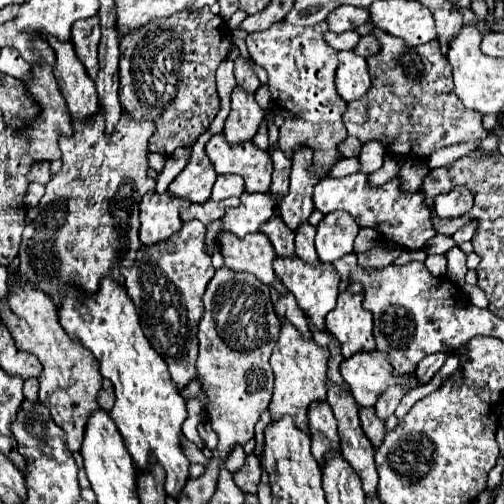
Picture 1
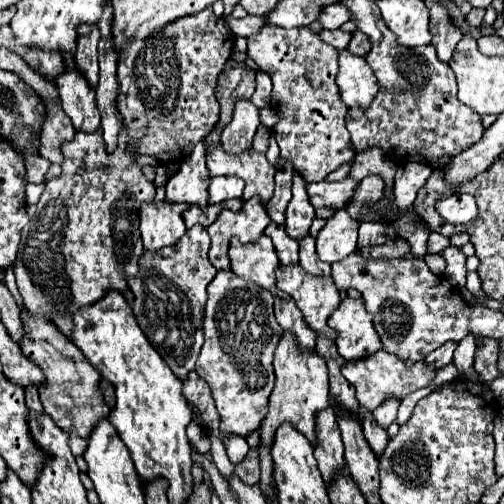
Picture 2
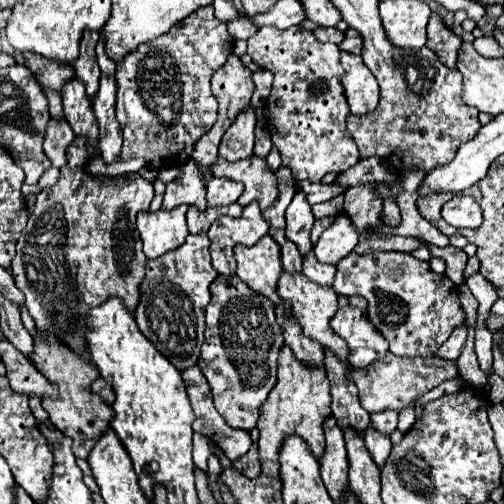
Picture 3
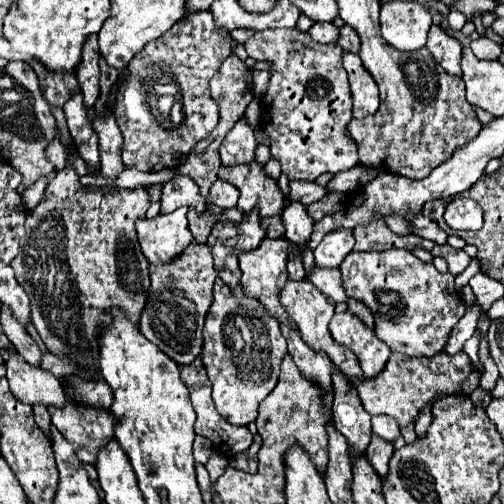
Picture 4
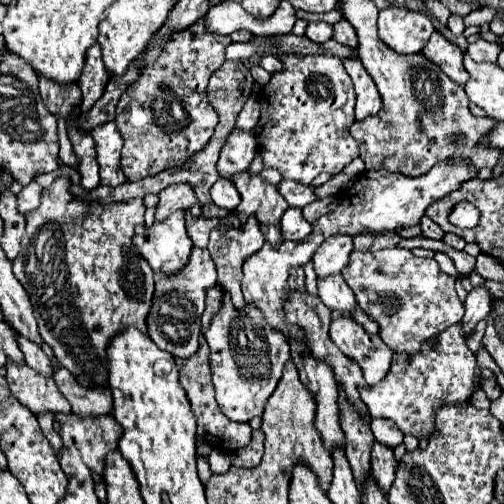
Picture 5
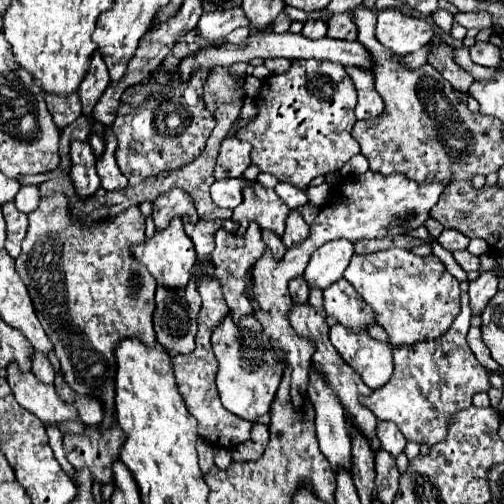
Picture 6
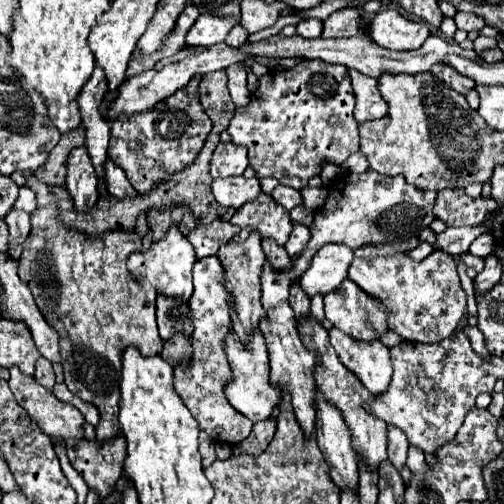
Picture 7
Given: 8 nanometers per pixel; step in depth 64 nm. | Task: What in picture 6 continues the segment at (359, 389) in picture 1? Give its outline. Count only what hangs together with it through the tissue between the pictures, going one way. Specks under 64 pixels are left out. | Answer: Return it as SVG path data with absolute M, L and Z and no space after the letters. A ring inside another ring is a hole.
M461 292L461 312L454 320L452 328L440 338L430 342L418 342L412 346L392 348L394 352L394 374L392 378L378 390L374 390L368 398L364 398L364 406L370 408L378 420L394 422L406 440L418 444L438 444L446 440L448 428L456 412L472 406L472 396L476 392L490 388L490 376L494 370L484 368L476 356L472 354L466 334L470 320L468 293Z

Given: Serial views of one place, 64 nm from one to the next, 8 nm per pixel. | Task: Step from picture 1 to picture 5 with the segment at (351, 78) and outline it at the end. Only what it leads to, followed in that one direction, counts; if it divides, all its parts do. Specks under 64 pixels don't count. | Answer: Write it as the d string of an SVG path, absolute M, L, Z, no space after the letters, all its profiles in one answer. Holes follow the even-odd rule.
M344 60L344 68L350 74L356 90L356 120L376 116L382 108L382 98L376 90L374 80L368 76L360 60Z

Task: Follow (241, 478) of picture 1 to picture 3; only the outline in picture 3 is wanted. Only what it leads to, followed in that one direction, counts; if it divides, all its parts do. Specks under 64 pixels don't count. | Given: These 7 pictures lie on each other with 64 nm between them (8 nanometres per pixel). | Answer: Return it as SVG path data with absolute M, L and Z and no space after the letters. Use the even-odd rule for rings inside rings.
M254 442L248 450L248 454L240 456L238 460L232 462L236 470L240 470L248 478L256 478L260 474L260 462L258 462L258 442Z

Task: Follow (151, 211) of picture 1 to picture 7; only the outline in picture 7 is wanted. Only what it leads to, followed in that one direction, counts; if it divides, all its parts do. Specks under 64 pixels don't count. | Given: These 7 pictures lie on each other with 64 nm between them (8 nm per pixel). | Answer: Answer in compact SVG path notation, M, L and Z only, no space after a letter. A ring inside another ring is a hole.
M170 226L166 236L152 244L148 252L136 252L128 258L128 270L136 280L148 280L158 294L176 298L180 302L188 302L192 296L192 266L196 262L196 254L192 244L182 236L178 226Z

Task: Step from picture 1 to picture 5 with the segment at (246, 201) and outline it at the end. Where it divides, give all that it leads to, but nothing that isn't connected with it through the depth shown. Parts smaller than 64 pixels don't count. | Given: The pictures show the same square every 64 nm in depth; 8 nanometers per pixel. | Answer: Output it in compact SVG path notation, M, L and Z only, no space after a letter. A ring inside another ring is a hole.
M254 216L248 218L244 228L218 226L210 234L208 250L210 250L210 256L212 256L214 264L216 264L218 282L230 294L232 304L236 304L236 308L244 308L244 304L246 304L246 300L242 298L242 290L240 290L240 284L242 284L242 264L244 264L244 260L248 260L248 256L256 254L262 248L262 244L264 244L264 236L262 236L260 224L258 224L258 220Z

